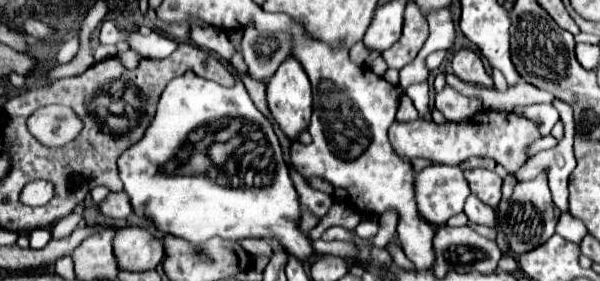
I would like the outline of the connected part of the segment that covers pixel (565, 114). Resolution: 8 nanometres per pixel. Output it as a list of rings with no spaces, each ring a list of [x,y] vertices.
[[[554,100],[554,108],[560,112],[560,120],[564,122],[564,138],[552,150],[540,152],[536,158],[540,158],[538,166],[548,166],[548,180],[554,204],[560,208],[560,212],[568,212],[568,178],[576,168],[576,158],[572,152],[574,118],[572,106],[568,106],[566,102]]]

